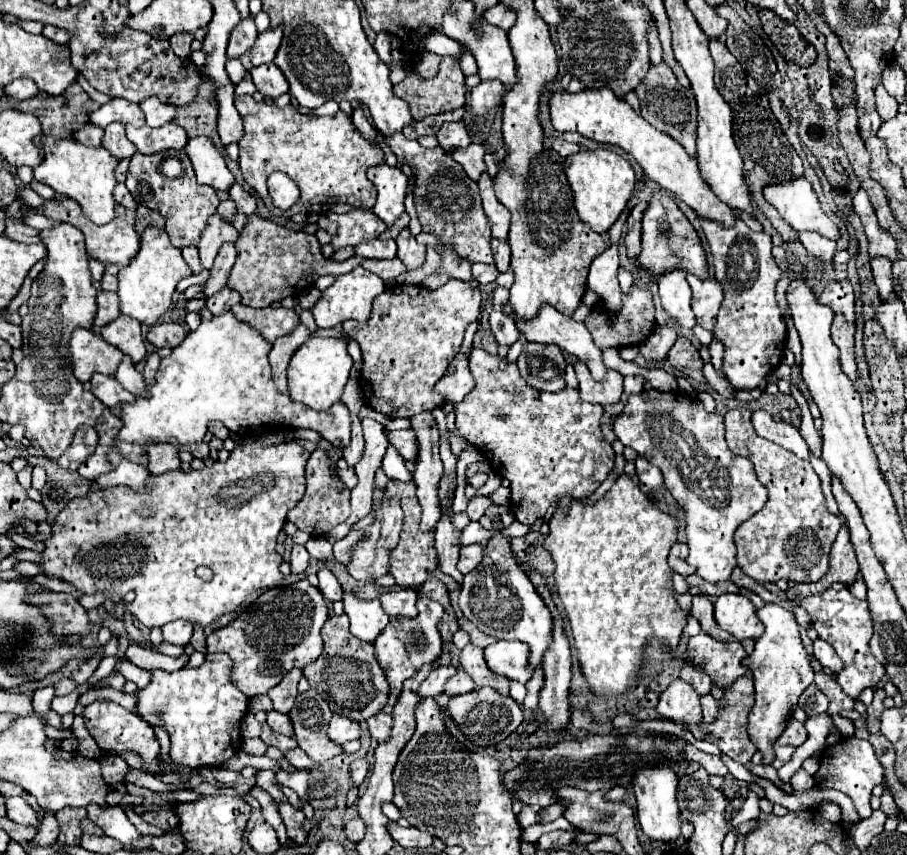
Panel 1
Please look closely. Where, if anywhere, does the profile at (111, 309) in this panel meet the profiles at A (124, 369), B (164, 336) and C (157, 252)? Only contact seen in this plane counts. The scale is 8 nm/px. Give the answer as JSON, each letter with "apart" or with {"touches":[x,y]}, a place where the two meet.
{"A":"apart","B":"apart","C":{"touches":[119,302]}}

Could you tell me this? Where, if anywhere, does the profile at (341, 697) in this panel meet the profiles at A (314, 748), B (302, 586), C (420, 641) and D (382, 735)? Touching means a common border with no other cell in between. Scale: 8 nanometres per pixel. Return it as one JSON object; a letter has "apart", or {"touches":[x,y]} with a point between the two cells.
{"A":{"touches":[323,698]},"B":{"touches":[322,644]},"C":{"touches":[380,666]},"D":{"touches":[372,715]}}

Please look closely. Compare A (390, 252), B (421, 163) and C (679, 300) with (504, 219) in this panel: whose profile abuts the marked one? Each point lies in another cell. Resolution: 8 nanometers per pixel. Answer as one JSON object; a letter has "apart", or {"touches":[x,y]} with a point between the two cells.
{"A":"apart","B":{"touches":[483,209]},"C":"apart"}

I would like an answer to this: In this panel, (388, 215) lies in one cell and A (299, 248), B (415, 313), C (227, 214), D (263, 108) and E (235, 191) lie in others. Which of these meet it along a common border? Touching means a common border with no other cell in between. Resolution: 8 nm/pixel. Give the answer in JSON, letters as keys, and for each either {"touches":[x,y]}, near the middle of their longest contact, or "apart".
{"A":"apart","B":"apart","C":"apart","D":{"touches":[372,182]},"E":"apart"}

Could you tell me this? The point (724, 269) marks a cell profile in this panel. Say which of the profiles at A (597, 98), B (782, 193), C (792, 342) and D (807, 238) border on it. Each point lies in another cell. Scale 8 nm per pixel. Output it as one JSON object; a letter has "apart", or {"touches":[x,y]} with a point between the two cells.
{"A":{"touches":[718,223]},"B":"apart","C":{"touches":[786,332]},"D":"apart"}

